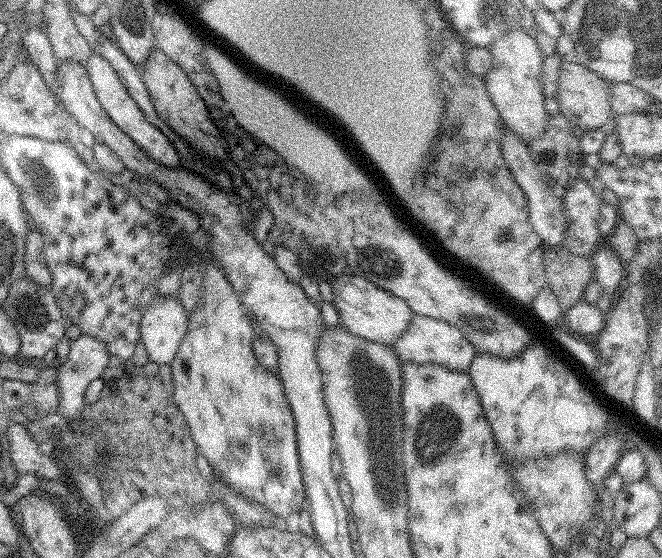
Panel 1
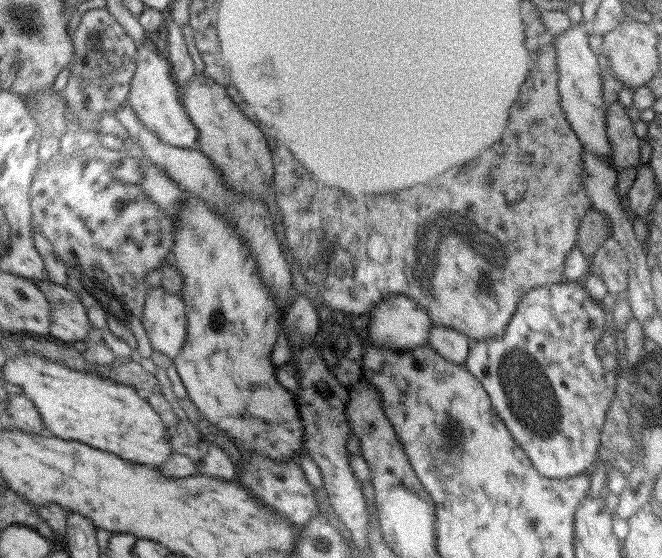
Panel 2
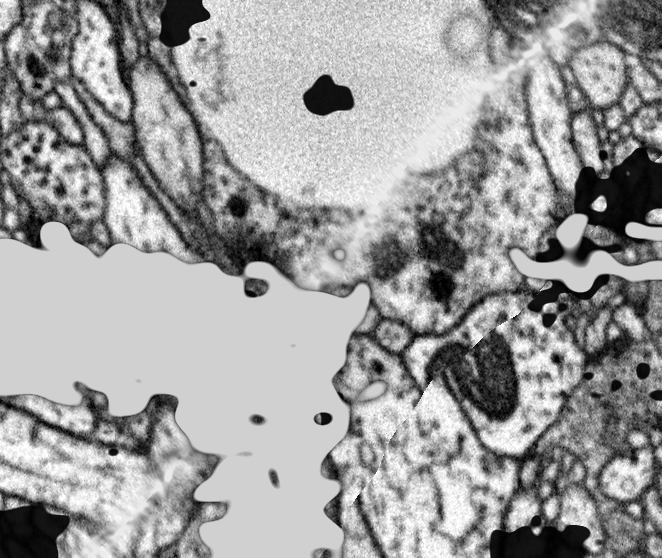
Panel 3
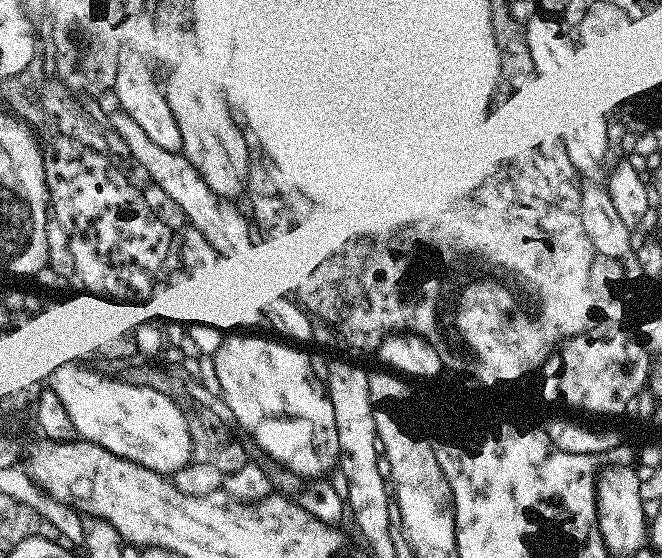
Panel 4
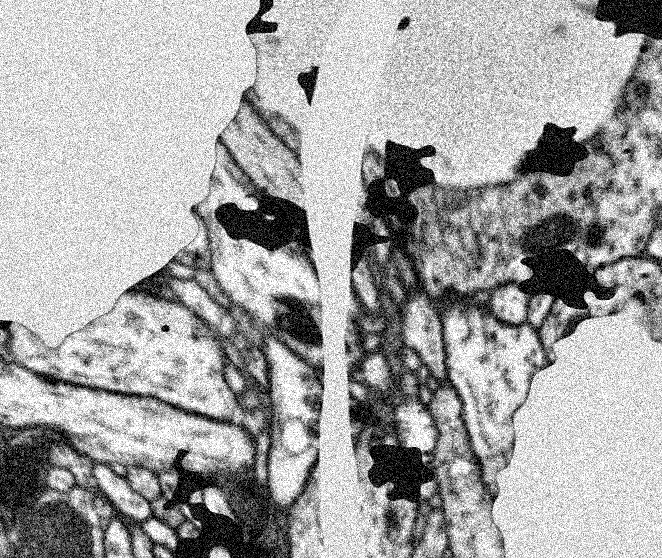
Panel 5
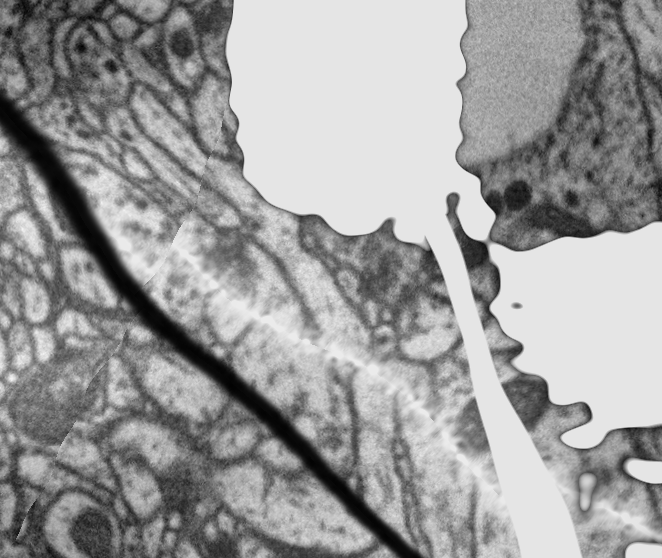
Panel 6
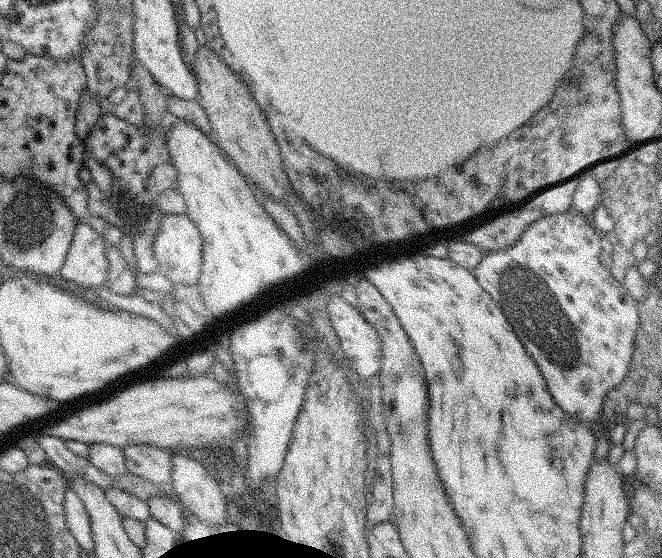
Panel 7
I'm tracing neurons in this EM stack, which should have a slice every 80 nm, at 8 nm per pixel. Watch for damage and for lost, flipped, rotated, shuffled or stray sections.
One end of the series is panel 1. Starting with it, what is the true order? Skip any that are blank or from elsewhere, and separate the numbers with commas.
1, 6, 4, 2, 3, 7, 5

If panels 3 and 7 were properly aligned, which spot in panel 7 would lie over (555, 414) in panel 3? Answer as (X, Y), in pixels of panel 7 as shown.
(622, 366)

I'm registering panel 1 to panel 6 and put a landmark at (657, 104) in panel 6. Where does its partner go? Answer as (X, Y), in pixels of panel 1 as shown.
(532, 177)

